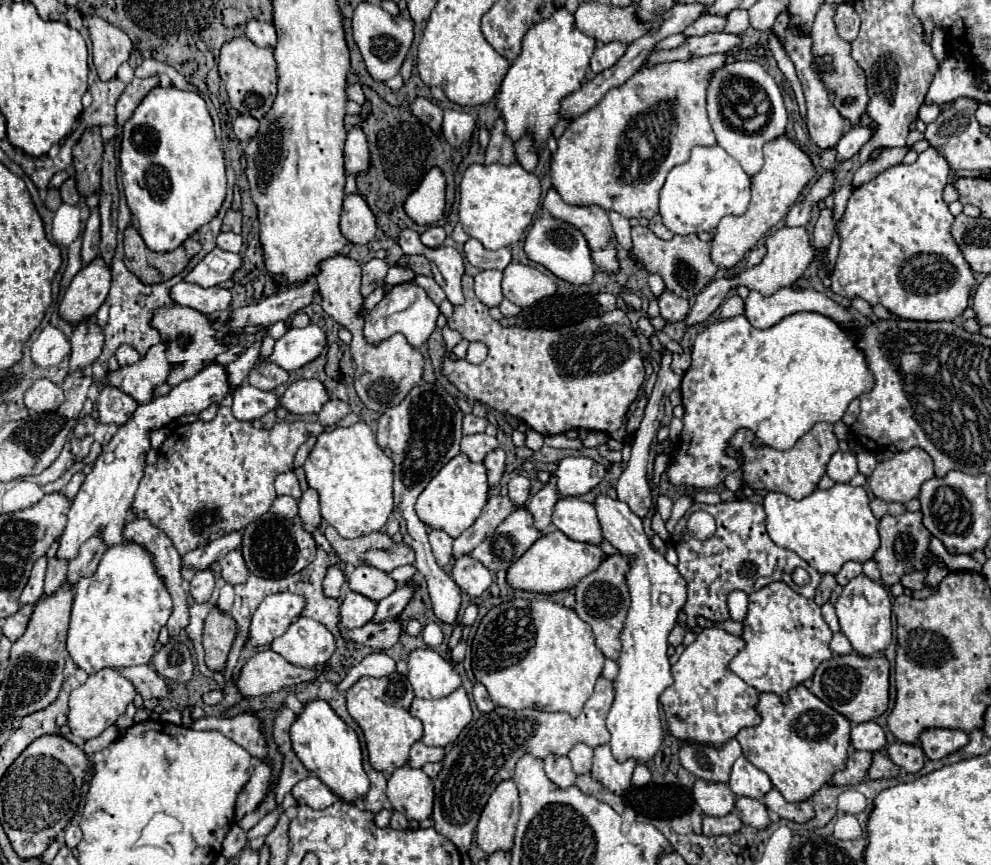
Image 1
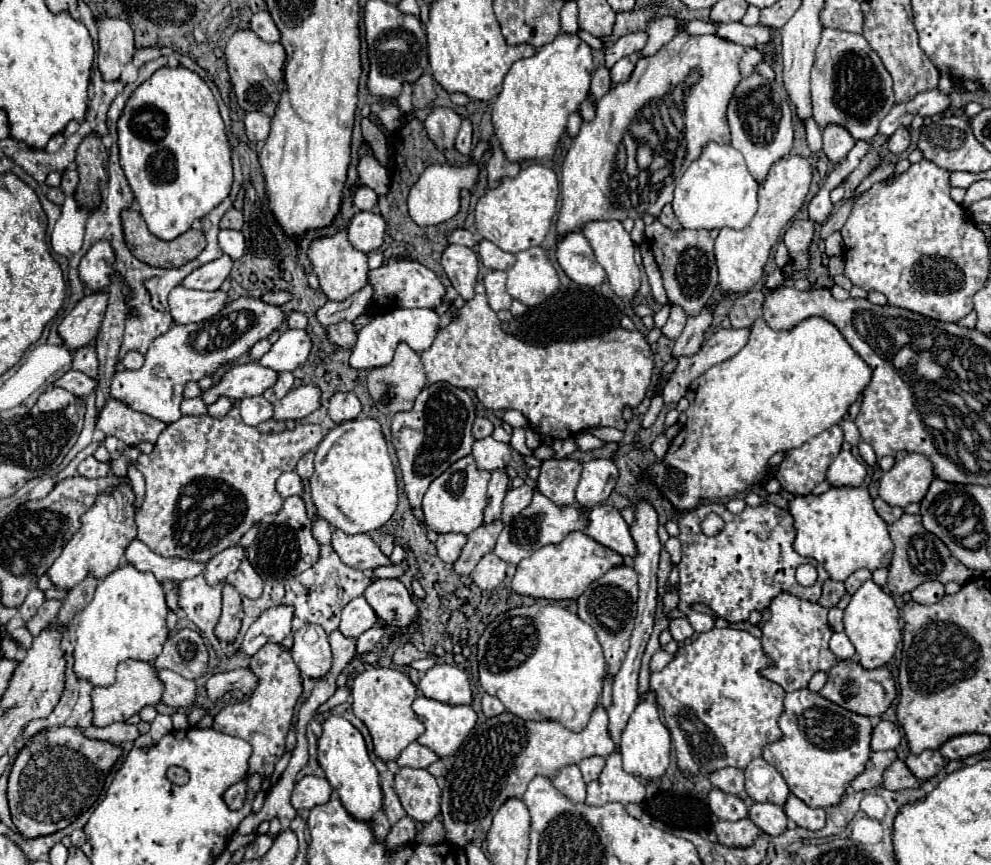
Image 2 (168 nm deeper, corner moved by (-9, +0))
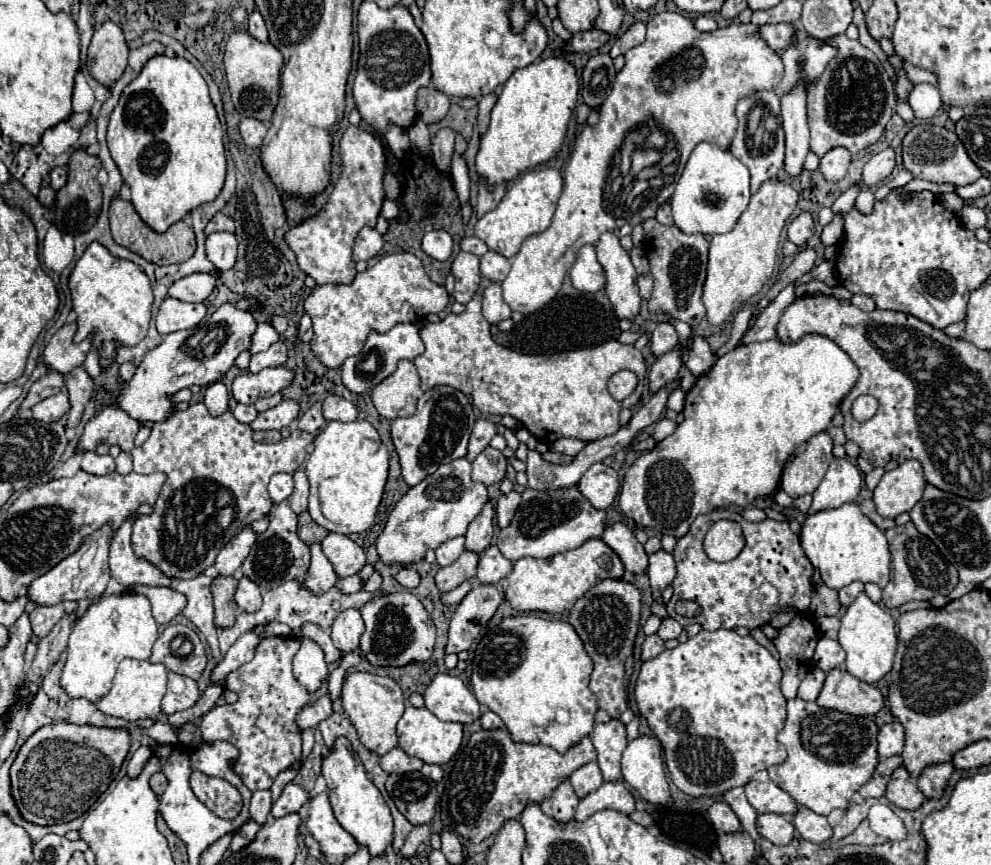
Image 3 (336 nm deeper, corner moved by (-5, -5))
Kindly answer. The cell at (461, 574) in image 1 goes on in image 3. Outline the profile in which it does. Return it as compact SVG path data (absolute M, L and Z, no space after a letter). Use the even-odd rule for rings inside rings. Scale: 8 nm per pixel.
M495 545L487 547L479 555L479 567L477 567L477 579L483 585L495 585L503 577L507 577L511 571L511 563L499 553Z

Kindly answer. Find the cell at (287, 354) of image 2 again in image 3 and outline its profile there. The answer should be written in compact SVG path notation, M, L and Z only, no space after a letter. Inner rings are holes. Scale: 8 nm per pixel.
M277 341L267 351L261 351L261 353L257 353L257 355L251 357L249 371L251 373L259 373L261 369L281 367L285 363L287 363L287 345L283 341Z

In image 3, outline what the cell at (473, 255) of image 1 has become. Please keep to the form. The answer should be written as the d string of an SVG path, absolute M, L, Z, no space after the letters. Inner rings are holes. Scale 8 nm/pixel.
M487 251L481 257L481 273L495 283L501 283L507 277L509 269L511 269L511 261L497 251Z

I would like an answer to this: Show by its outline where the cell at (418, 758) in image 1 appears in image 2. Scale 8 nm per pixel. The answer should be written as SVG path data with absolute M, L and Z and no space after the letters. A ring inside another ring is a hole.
M411 742L399 756L397 756L397 764L399 764L399 768L403 768L403 766L409 766L409 768L427 768L429 764L433 764L437 760L437 756L429 750L429 748L425 748L425 746L421 746L421 744L417 744L417 742Z

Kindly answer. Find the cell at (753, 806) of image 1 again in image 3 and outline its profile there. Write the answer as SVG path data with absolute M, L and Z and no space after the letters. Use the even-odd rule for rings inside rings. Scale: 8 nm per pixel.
M763 813L757 817L757 831L761 837L769 839L773 845L787 845L795 839L795 829L791 821L777 813Z

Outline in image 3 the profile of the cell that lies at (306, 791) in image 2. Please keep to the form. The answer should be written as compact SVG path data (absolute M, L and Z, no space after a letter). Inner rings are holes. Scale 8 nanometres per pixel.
M289 783L289 785L285 785L279 801L273 805L271 815L283 817L283 815L289 815L289 813L297 813L307 801L309 801L309 793L301 785Z

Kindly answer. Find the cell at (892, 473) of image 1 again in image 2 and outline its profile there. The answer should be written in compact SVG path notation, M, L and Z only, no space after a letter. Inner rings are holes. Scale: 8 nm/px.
M907 454L883 474L879 482L879 496L889 506L905 508L911 502L921 502L933 478L933 464L927 456Z

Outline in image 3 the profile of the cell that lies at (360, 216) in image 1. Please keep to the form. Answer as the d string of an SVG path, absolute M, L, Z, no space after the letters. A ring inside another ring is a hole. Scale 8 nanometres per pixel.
M363 227L353 243L353 261L367 261L383 247L383 237L373 227Z

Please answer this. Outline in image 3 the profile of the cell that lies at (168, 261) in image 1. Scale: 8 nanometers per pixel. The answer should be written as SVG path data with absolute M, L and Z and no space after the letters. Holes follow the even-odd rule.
M115 197L109 209L109 223L111 223L111 233L113 239L131 249L133 253L141 255L143 259L155 263L155 265L179 265L185 263L193 253L195 253L195 233L189 225L185 225L185 221L177 221L173 227L169 227L165 233L153 233L137 215L135 207L129 201L123 201L121 197Z

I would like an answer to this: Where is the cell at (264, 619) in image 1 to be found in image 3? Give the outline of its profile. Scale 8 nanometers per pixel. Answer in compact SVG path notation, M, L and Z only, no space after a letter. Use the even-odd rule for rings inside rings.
M255 629L243 633L243 635L231 645L231 649L227 651L227 655L217 663L217 667L215 667L213 673L211 673L211 681L219 683L219 681L223 681L231 671L235 671L235 669L239 669L243 663L251 661L253 655L255 655L257 645L259 645L261 641L263 641L263 637L261 637Z

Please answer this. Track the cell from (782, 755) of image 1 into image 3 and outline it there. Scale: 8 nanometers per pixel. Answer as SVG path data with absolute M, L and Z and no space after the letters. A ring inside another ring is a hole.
M799 697L787 701L787 721L783 731L779 731L777 739L787 747L787 761L779 765L771 765L769 777L783 789L787 791L795 803L819 813L819 815L829 815L833 809L847 809L849 807L849 797L857 793L857 789L869 781L873 775L873 769L879 761L877 757L877 731L879 727L871 717L853 717L847 713L823 709L813 701L803 701Z

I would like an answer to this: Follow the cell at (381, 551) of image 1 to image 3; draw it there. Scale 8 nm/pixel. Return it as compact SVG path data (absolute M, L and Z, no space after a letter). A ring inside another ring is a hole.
M329 533L321 541L321 547L323 547L325 557L331 561L335 573L341 575L341 579L359 573L363 565L367 563L365 551L355 541L351 541L347 535Z

